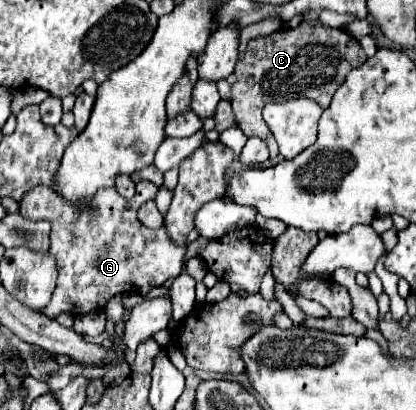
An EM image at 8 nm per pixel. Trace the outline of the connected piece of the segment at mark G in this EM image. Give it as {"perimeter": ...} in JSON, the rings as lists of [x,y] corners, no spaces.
{"perimeter":[[[138,181],[136,195],[126,201],[114,189],[102,189],[90,203],[70,205],[44,185],[30,189],[20,201],[20,213],[30,221],[47,220],[51,223],[50,253],[56,257],[58,285],[52,303],[42,311],[50,317],[58,313],[86,315],[90,311],[102,311],[112,295],[140,293],[172,281],[182,267],[186,247],[168,239],[166,229],[146,229],[136,219],[138,207],[153,200],[159,187],[150,181]]]}

